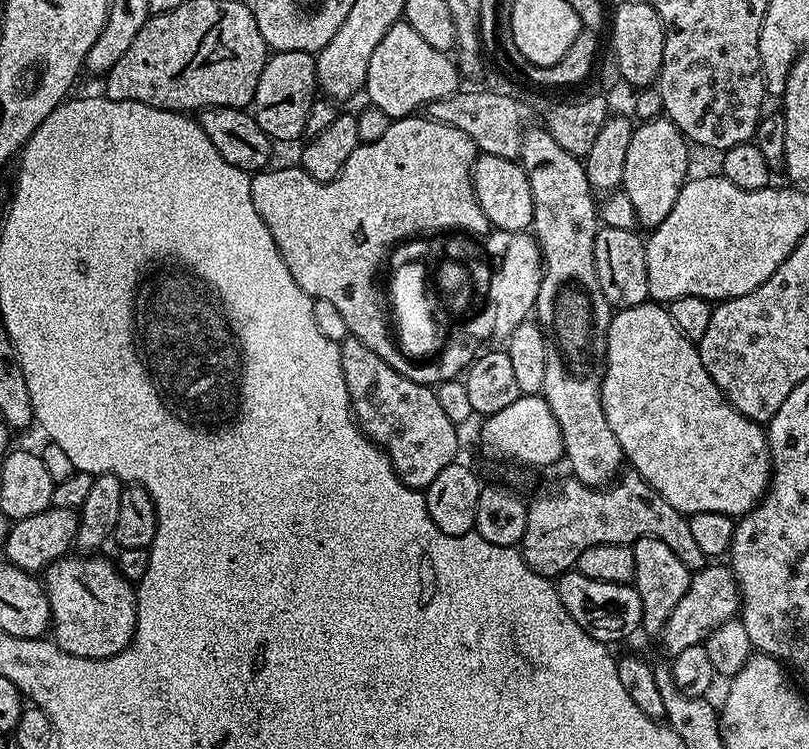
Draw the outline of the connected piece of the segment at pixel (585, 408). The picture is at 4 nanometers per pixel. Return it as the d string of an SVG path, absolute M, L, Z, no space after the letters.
M529 127L525 131L518 160L528 175L534 198L530 231L539 242L540 255L544 257L542 286L538 286L538 298L534 309L535 319L548 347L542 395L550 410L554 410L554 418L558 418L564 442L564 460L572 467L571 475L591 488L603 488L617 479L621 471L620 464L625 463L625 458L622 446L618 446L618 438L614 438L614 430L610 430L610 422L606 422L600 397L600 387L604 381L608 327L614 309L608 303L606 294L602 294L602 286L598 286L598 270L594 268L598 200L588 181L588 170L584 167L581 157L572 156L566 150L562 150L562 146L554 142L554 138L547 136L543 127Z

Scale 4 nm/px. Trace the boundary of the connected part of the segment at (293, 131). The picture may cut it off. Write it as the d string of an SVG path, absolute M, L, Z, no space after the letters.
M290 50L289 52L273 51L262 70L262 78L258 78L258 90L254 94L251 107L254 109L258 126L262 126L262 130L272 142L296 140L304 136L306 118L310 118L310 106L317 98L318 85L316 82L315 55L310 52L299 52L298 50Z

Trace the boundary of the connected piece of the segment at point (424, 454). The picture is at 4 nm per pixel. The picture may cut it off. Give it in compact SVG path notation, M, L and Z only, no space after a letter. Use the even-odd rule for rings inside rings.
M349 338L340 344L342 374L350 394L352 414L360 429L384 449L398 478L406 486L426 490L441 470L457 459L458 426L446 418L435 391L395 372L370 346Z

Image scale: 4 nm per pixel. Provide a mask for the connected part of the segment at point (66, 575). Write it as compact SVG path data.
M69 554L48 565L42 583L50 602L50 632L62 650L78 658L105 660L128 647L136 629L136 590L111 559Z

